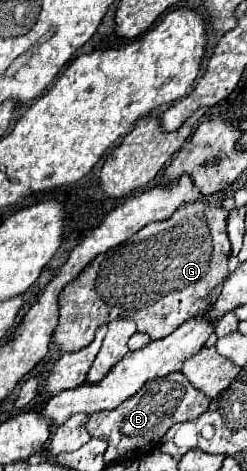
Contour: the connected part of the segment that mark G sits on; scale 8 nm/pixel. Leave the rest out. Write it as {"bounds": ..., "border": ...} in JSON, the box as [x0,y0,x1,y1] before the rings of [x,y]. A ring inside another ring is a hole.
{"bounds":[53,201,231,353],"border":[[[201,201],[183,205],[173,213],[171,219],[149,223],[125,243],[107,253],[95,257],[75,281],[71,281],[59,295],[59,323],[53,333],[53,341],[63,353],[79,351],[93,341],[97,327],[113,319],[125,317],[135,319],[137,331],[147,333],[151,339],[161,339],[173,333],[187,319],[195,319],[211,309],[209,295],[227,277],[227,259],[231,255],[231,245],[227,239],[227,217],[229,209],[217,205],[205,205]]]}

